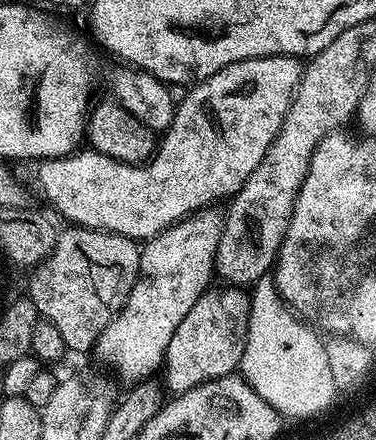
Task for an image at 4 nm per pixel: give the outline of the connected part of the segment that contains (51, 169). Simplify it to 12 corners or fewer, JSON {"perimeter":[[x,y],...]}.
{"perimeter":[[302,60],[235,61],[180,96],[148,161],[36,164],[75,227],[138,241],[243,189]]}

